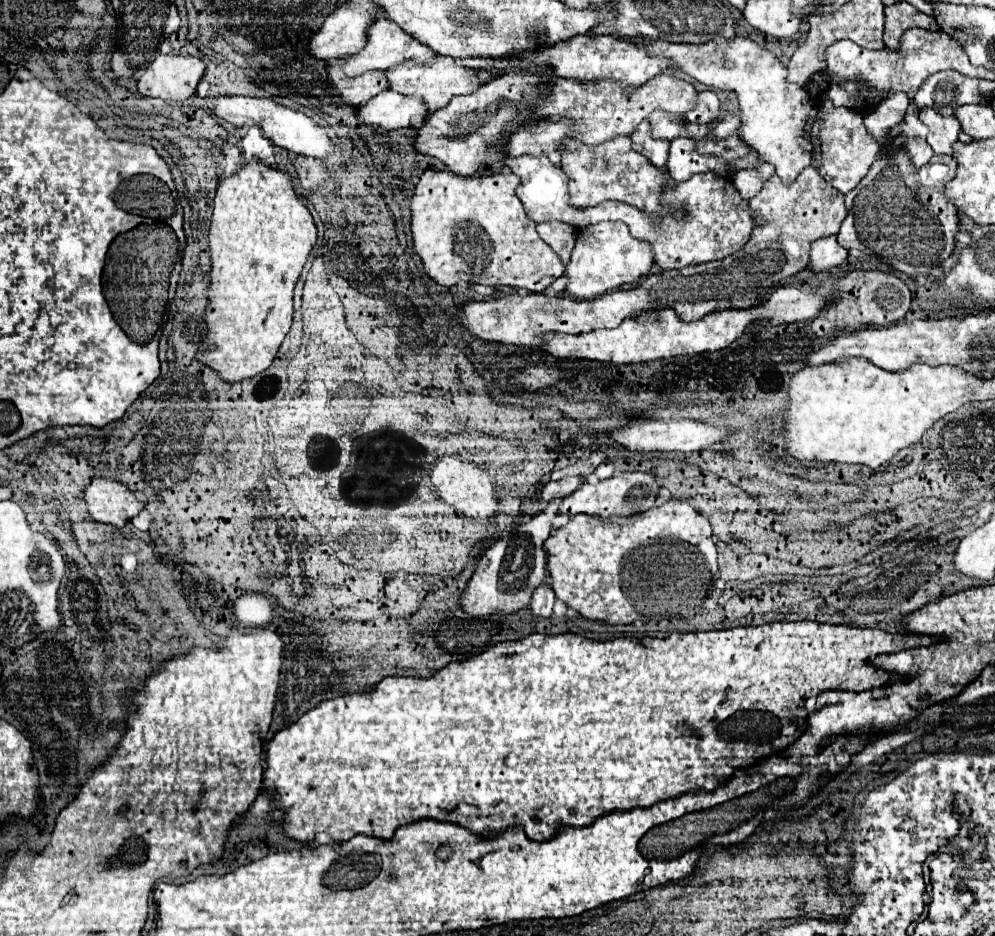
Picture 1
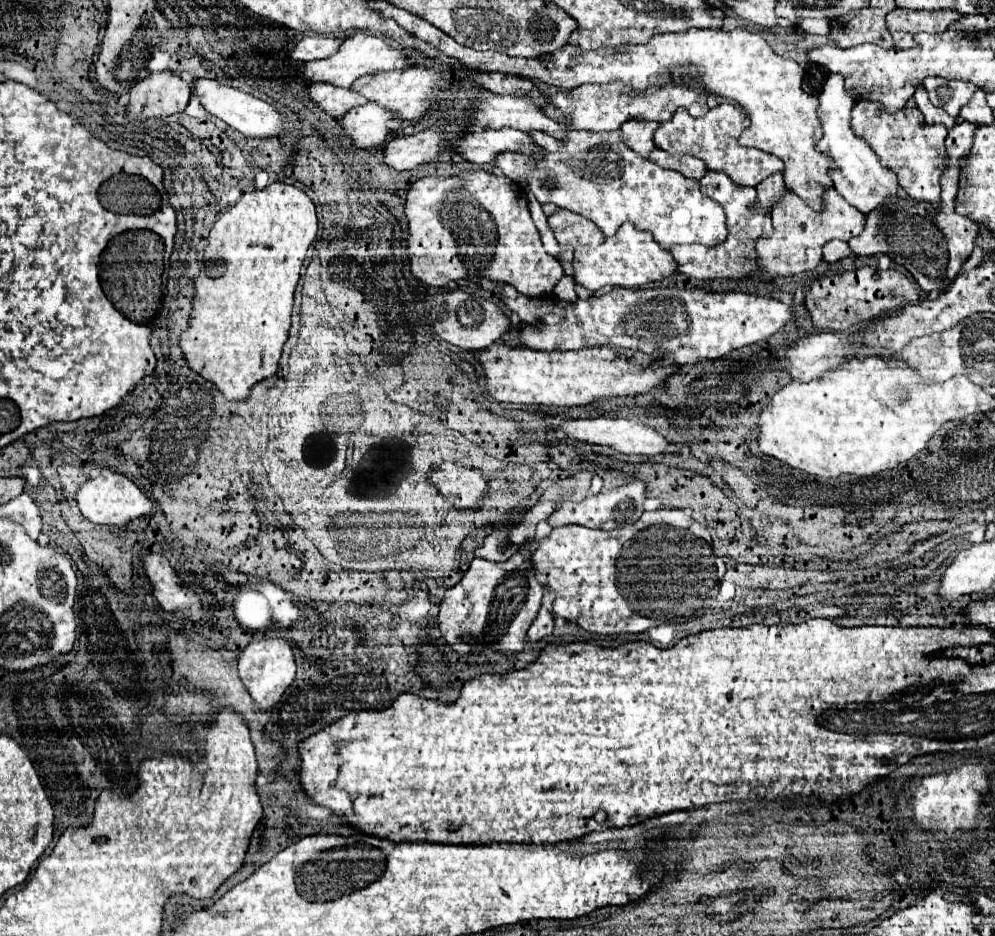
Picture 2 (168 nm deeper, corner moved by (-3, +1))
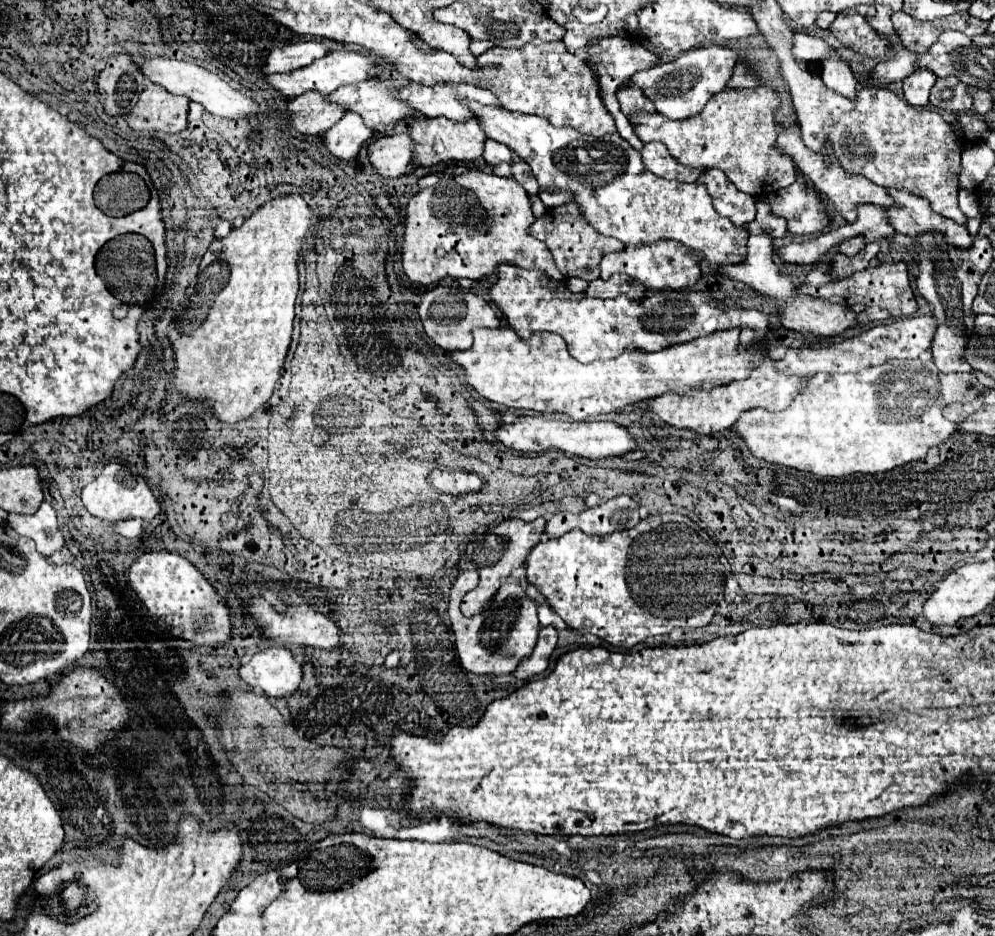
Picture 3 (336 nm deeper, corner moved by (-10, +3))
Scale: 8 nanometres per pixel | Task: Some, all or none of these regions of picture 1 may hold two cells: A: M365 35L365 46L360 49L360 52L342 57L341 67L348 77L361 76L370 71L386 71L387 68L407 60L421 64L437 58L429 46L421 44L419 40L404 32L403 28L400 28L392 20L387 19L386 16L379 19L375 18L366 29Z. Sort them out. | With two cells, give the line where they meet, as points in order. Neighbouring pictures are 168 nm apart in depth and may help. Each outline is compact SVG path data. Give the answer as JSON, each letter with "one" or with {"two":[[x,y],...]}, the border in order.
{"A":"one"}

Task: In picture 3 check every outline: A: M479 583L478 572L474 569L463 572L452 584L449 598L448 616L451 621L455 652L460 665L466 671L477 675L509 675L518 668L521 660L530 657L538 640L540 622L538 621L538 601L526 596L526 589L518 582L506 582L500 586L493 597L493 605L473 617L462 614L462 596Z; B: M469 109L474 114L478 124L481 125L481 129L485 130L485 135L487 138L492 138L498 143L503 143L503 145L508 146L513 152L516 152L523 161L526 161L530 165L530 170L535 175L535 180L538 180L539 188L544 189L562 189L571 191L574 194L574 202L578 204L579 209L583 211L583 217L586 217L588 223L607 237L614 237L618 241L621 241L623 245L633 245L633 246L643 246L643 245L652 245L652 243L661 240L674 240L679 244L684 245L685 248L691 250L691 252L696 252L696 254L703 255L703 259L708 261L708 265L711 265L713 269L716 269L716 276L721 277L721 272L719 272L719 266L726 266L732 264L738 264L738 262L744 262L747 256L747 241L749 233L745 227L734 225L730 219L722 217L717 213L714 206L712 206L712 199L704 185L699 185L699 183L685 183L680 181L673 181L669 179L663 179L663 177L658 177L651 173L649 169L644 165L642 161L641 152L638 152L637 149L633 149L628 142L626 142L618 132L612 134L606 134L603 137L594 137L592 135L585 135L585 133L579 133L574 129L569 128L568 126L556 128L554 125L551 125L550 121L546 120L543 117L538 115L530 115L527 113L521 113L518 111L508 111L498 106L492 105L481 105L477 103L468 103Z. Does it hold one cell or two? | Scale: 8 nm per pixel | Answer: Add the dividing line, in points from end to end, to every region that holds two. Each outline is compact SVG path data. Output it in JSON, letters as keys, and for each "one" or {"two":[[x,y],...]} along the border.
{"A":"one","B":"one"}

